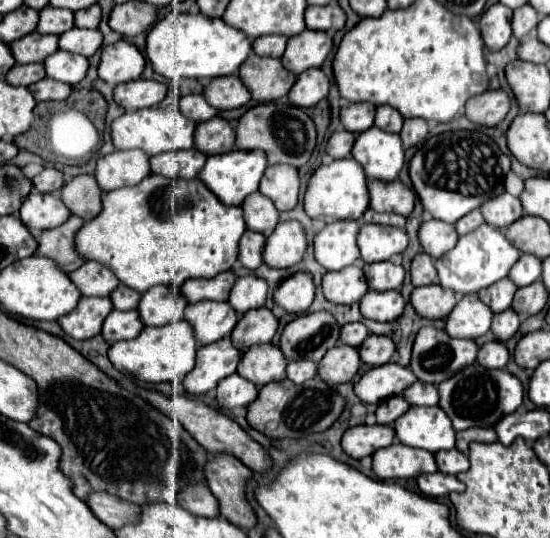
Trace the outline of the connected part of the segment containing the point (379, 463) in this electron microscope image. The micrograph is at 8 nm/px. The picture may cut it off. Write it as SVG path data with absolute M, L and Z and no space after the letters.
M395 442L373 454L373 472L381 480L417 478L421 474L437 472L437 462L435 456L427 450Z

